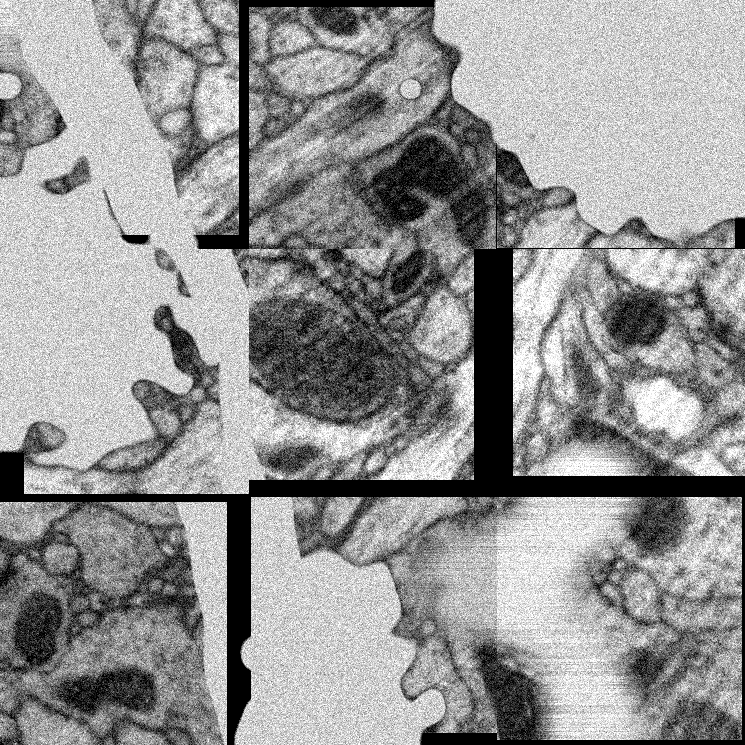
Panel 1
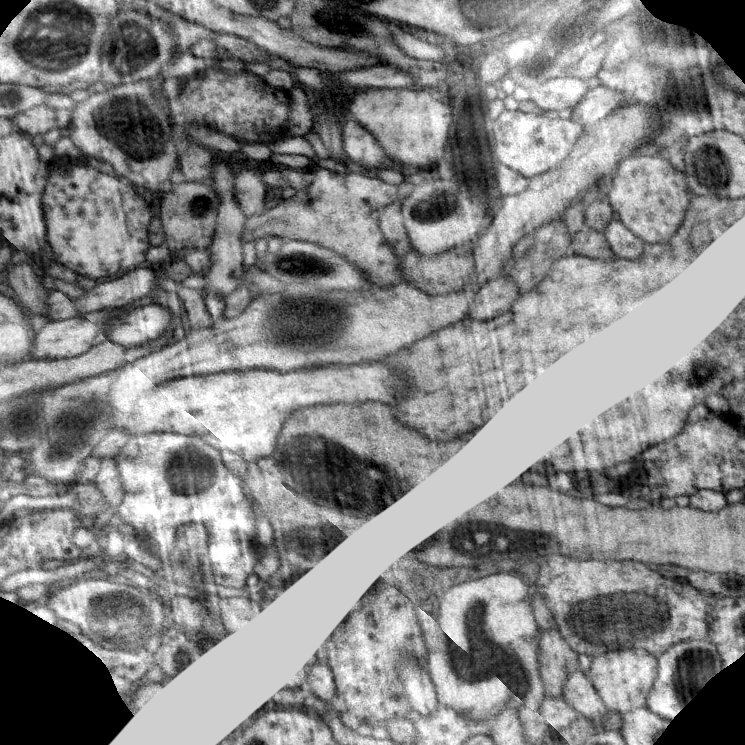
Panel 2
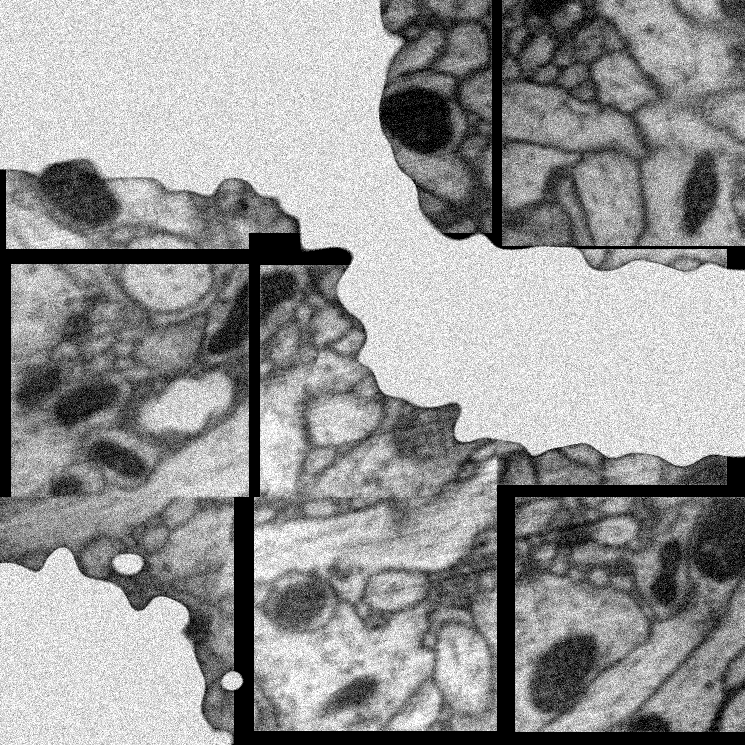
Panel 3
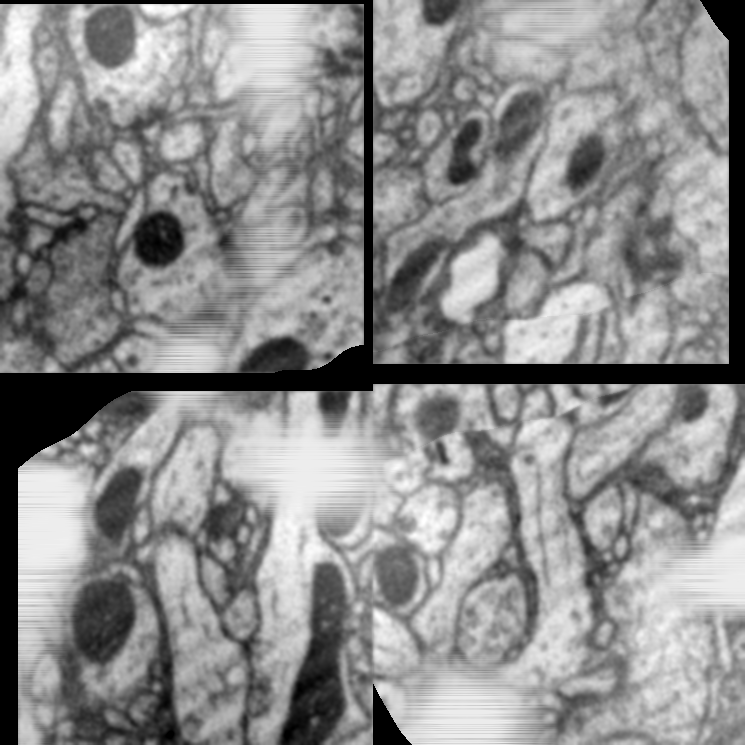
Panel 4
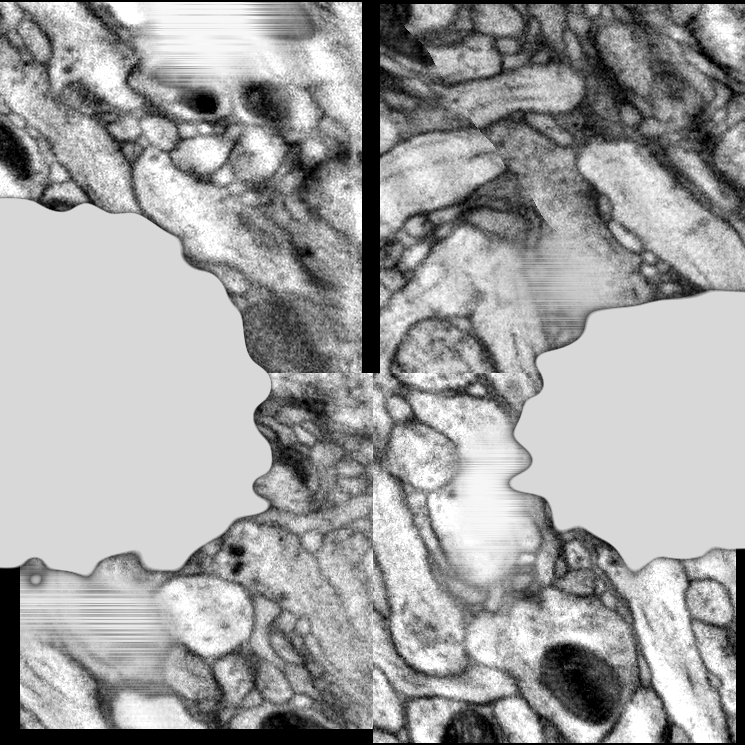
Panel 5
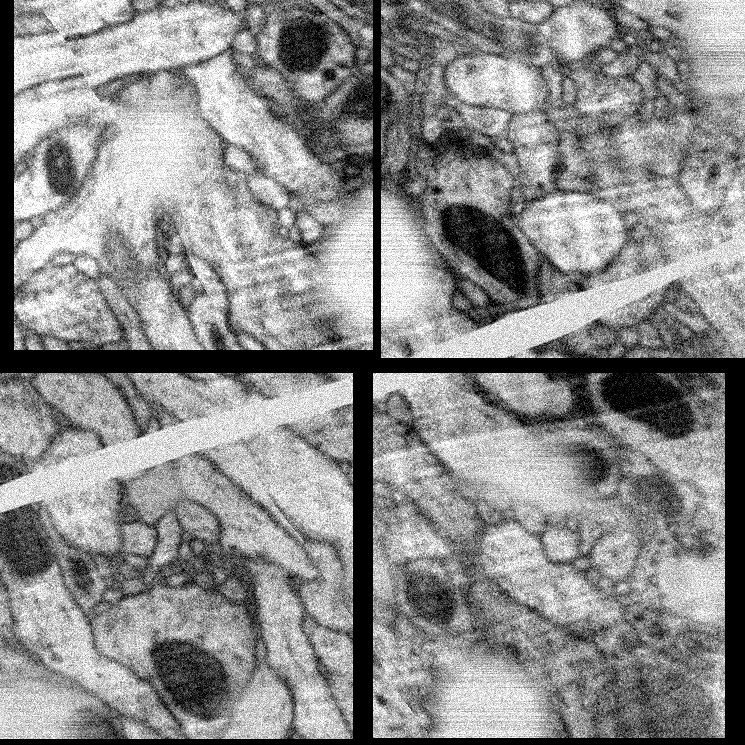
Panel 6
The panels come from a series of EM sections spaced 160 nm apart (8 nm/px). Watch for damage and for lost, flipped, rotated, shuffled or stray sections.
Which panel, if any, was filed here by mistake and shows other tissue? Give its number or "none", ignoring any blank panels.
2

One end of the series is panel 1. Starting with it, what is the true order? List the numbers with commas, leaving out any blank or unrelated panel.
1, 3, 6, 5, 4

